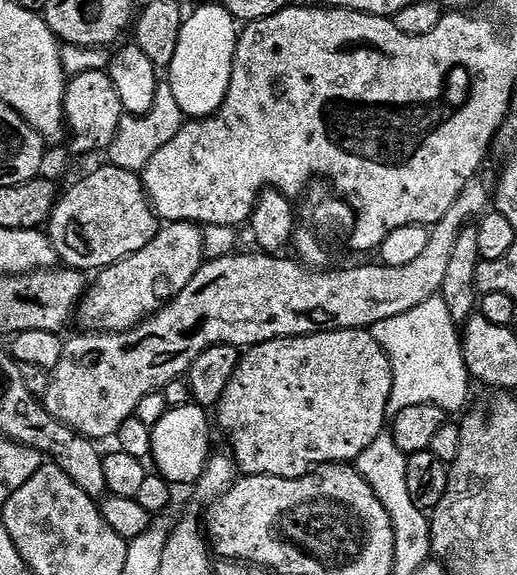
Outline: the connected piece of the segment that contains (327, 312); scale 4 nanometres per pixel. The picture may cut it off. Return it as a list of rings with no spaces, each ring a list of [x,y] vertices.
[[[476,178],[468,182],[465,190],[461,190],[461,194],[457,198],[457,202],[453,202],[453,206],[449,206],[449,214],[446,220],[439,221],[430,229],[431,237],[429,238],[429,246],[425,246],[425,251],[413,262],[408,262],[406,266],[389,266],[382,262],[374,262],[375,264],[363,264],[360,268],[343,268],[340,272],[319,272],[323,270],[312,270],[310,267],[304,266],[298,259],[282,260],[284,257],[279,254],[255,254],[259,256],[239,256],[240,254],[232,254],[217,258],[216,260],[207,260],[204,263],[203,269],[193,278],[193,282],[189,282],[189,286],[185,286],[185,290],[181,290],[181,294],[177,299],[172,300],[170,304],[163,305],[154,316],[147,317],[142,324],[136,324],[135,327],[127,332],[105,332],[102,334],[78,334],[72,340],[68,339],[63,346],[61,354],[61,362],[57,362],[57,366],[51,372],[51,385],[45,397],[47,409],[61,423],[69,426],[74,432],[80,432],[82,436],[87,436],[89,439],[96,442],[103,442],[106,436],[114,437],[121,430],[121,422],[125,422],[130,416],[136,415],[141,406],[141,398],[145,398],[149,394],[166,389],[169,382],[180,379],[190,368],[191,364],[197,358],[197,354],[201,354],[209,346],[214,344],[232,344],[234,348],[246,350],[253,344],[263,344],[266,340],[280,340],[286,336],[312,336],[314,332],[322,332],[324,330],[334,330],[337,328],[362,328],[369,330],[377,322],[385,322],[389,318],[397,318],[397,314],[405,314],[408,310],[413,310],[413,306],[421,306],[421,302],[425,302],[429,298],[440,295],[443,291],[443,283],[445,282],[445,270],[449,266],[449,254],[453,254],[453,246],[457,242],[457,238],[463,233],[463,229],[468,227],[472,222],[478,221],[479,217],[484,212],[488,211],[493,204],[493,184],[492,181],[483,180],[484,178]]]

